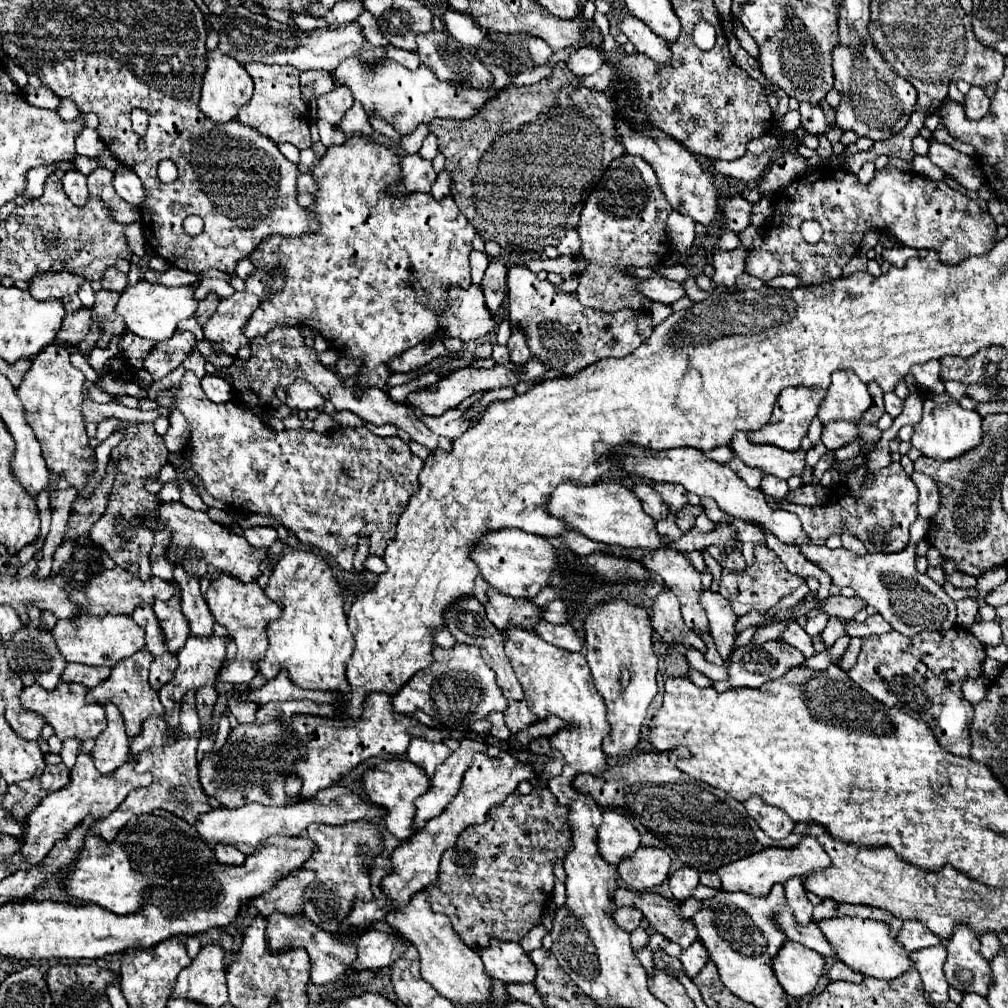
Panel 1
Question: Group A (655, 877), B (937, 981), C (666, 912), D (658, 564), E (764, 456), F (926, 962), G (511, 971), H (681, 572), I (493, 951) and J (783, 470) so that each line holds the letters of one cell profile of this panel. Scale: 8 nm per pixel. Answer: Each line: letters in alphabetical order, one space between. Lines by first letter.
A
B F
C
D H
E J
G I

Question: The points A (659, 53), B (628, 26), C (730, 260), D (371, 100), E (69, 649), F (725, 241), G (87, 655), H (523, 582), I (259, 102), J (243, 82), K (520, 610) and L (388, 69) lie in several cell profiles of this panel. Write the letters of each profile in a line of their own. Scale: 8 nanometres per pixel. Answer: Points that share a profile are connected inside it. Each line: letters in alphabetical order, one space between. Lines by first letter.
A B
C
D L
E G
F
H
I
J
K

